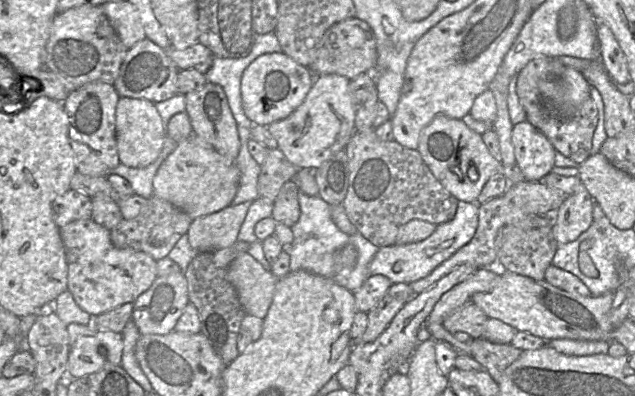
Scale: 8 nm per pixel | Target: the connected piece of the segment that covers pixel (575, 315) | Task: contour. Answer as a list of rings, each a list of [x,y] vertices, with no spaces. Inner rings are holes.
[[[502,271],[492,284],[492,288],[485,292],[477,292],[471,297],[471,301],[479,307],[488,318],[495,318],[514,327],[519,332],[528,332],[545,341],[559,338],[584,341],[612,341],[613,326],[609,320],[609,311],[614,299],[614,291],[606,292],[600,296],[582,296],[555,287],[546,280],[534,280],[532,278],[515,274],[510,271]]]

